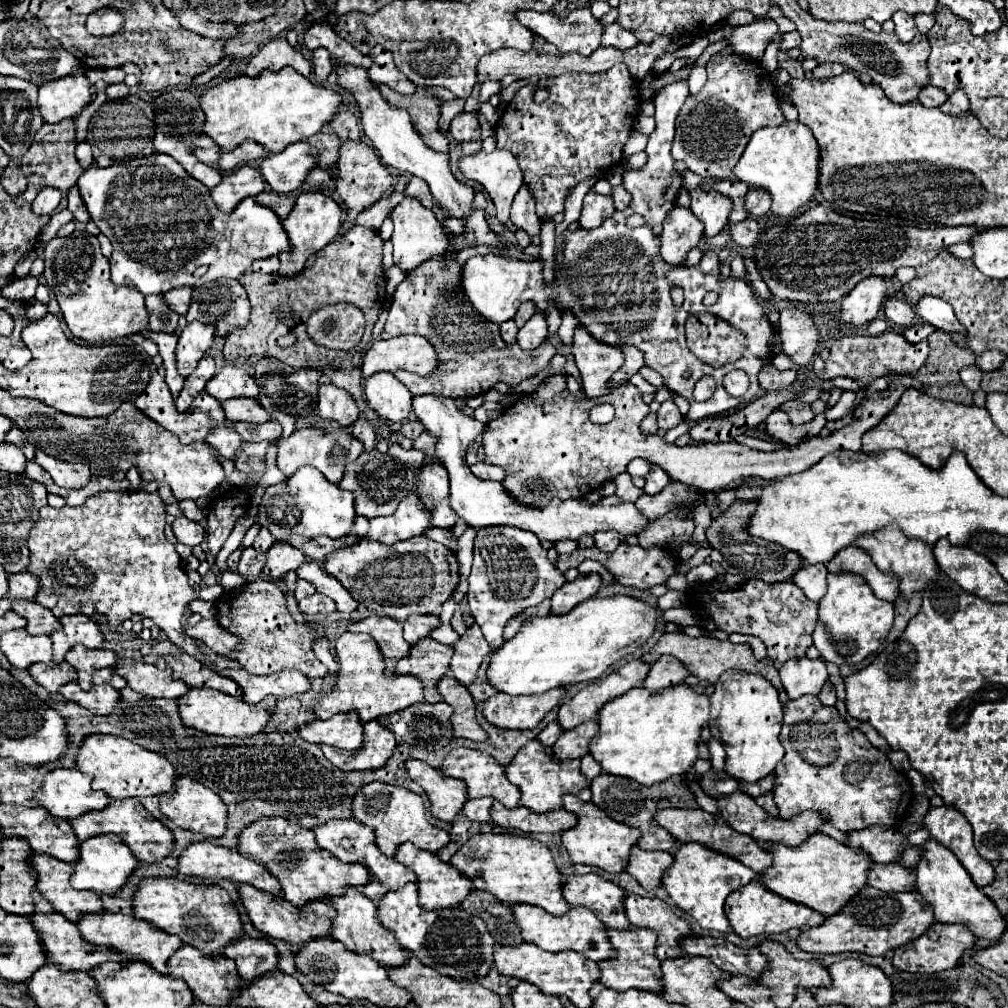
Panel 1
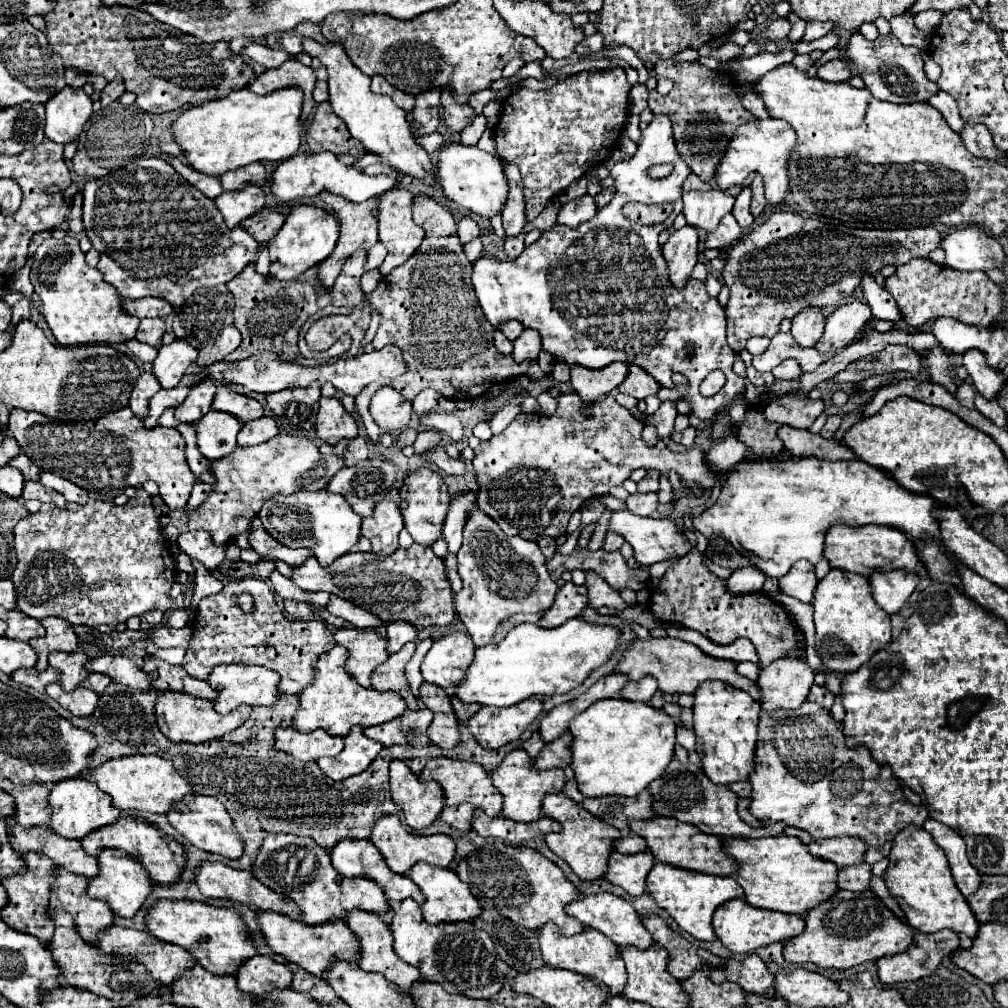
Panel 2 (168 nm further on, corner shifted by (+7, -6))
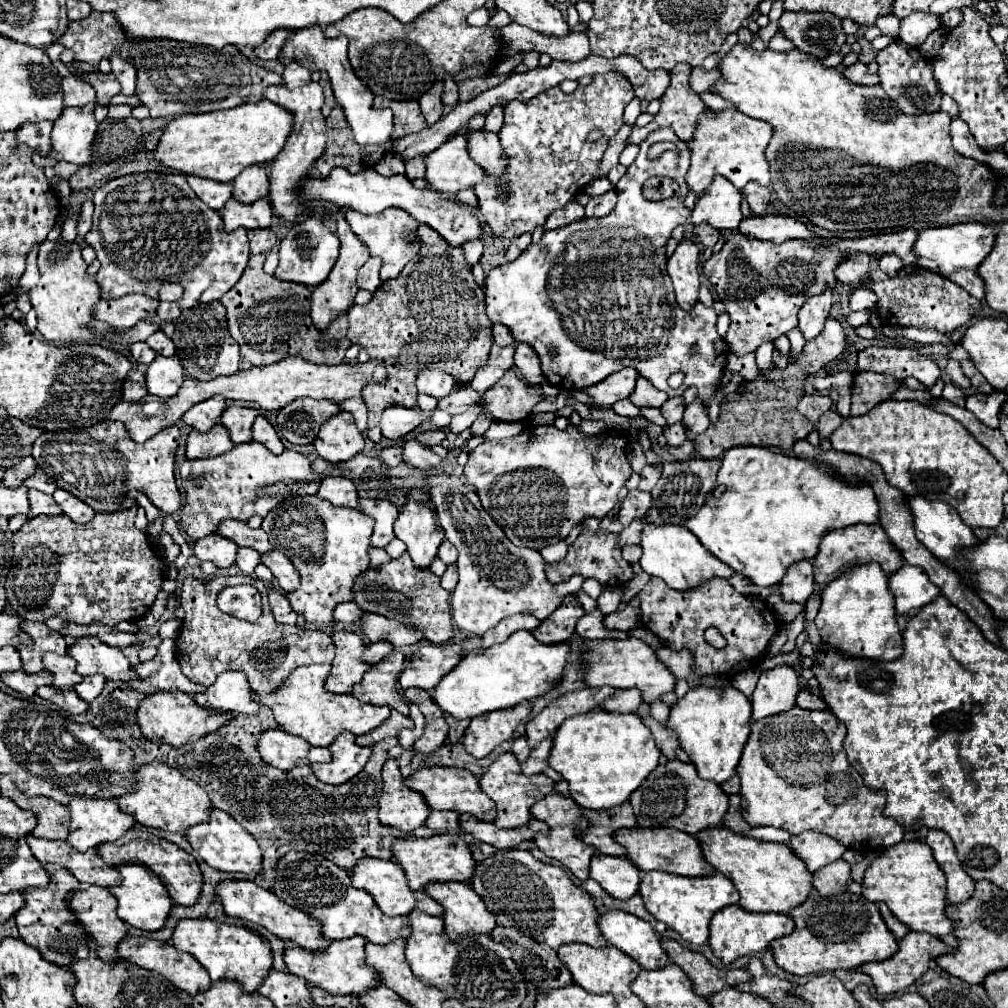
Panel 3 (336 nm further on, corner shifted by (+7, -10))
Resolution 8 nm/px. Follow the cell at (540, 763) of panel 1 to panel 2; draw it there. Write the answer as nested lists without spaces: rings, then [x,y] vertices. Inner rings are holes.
[[[512,750],[510,754],[504,756],[502,764],[490,774],[494,788],[504,796],[504,806],[502,806],[502,818],[518,820],[518,822],[534,822],[542,814],[542,798],[546,794],[556,794],[562,792],[566,784],[566,776],[560,768],[554,770],[536,770],[530,756],[524,750]]]

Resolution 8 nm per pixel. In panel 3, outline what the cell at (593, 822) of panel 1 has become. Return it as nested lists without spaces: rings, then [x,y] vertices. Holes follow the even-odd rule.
[[[550,792],[546,798],[542,798],[540,802],[536,802],[536,806],[530,808],[532,816],[546,822],[550,826],[550,834],[538,834],[534,836],[536,846],[550,858],[560,860],[578,880],[588,880],[588,870],[590,870],[590,860],[592,856],[598,852],[594,846],[586,844],[578,834],[586,832],[590,828],[588,820],[582,816],[580,806],[570,798],[570,796],[562,796],[558,792]]]

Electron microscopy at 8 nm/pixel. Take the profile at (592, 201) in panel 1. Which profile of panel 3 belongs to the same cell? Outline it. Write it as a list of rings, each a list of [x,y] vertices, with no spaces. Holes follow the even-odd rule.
[[[576,200],[568,202],[564,208],[560,210],[554,210],[554,214],[550,214],[550,218],[546,220],[544,228],[546,230],[556,230],[556,228],[562,228],[562,226],[568,226],[572,222],[578,222],[584,218],[584,206]]]

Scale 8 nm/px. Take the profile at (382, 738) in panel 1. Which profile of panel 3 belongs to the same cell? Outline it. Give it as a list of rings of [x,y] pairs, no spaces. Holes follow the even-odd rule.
[[[342,732],[330,746],[334,756],[332,762],[312,764],[312,772],[316,774],[318,780],[328,784],[344,784],[366,766],[372,750],[368,746],[358,746],[354,738],[356,736],[350,732]]]

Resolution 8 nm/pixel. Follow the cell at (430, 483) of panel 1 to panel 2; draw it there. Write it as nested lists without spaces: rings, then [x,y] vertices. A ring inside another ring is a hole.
[[[418,468],[406,476],[406,480],[400,488],[400,496],[402,496],[400,514],[404,520],[404,528],[410,532],[414,542],[418,542],[422,546],[432,546],[442,536],[442,526],[444,526],[444,518],[446,518],[446,510],[448,510],[448,502],[450,502],[444,480],[434,470]]]

